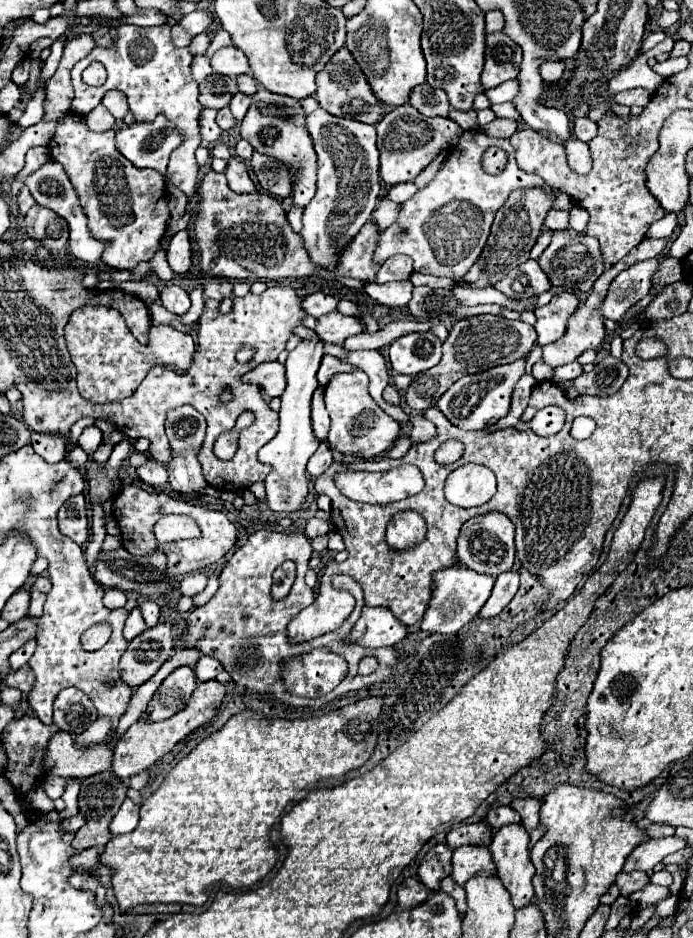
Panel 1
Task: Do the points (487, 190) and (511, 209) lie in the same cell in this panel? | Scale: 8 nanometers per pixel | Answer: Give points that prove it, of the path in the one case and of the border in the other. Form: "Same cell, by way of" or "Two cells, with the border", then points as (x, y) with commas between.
Two cells, with the border (466, 275), (470, 268), (479, 260), (490, 235), (494, 216), (507, 200), (510, 192), (513, 192), (515, 189), (545, 187)

